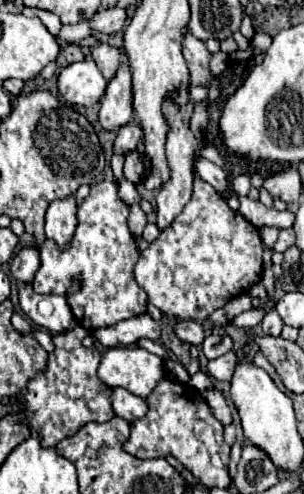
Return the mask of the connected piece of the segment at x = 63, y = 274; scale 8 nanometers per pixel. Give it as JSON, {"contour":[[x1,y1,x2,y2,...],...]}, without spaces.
{"contour":[[114,180,96,182,90,186,90,196,78,208,78,226,76,226,70,246,66,250,60,250,56,242,46,240,40,248,40,268,36,272,32,288,36,290,36,294,64,294,78,324,84,326,86,330,106,328,120,320,128,320,132,316,146,312,148,296,134,280,134,264,140,252,126,224,128,212,130,212,130,206,124,204,118,196,118,182]]}

